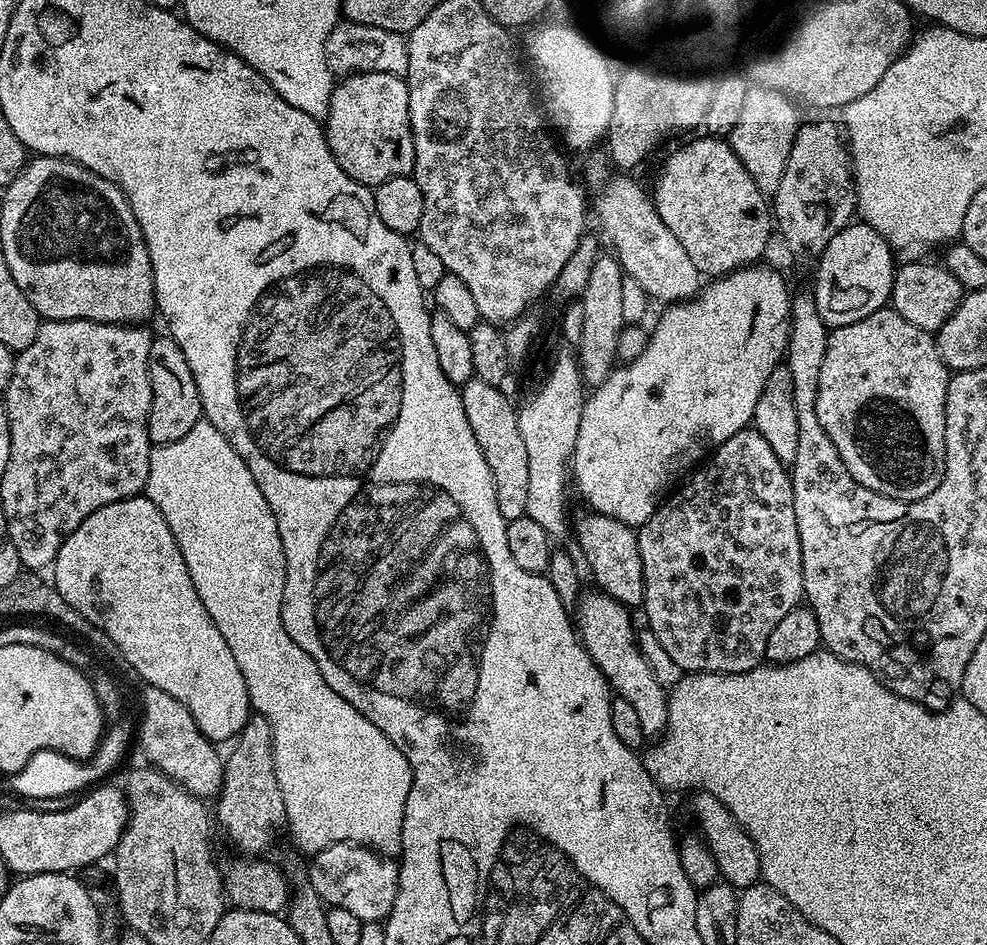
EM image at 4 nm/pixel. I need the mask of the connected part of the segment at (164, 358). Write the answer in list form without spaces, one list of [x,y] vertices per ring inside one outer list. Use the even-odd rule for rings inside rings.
[[[167,334],[157,335],[150,346],[150,414],[148,415],[148,437],[153,445],[178,442],[195,424],[202,419],[200,395],[194,382],[194,374],[190,374],[190,362],[186,362],[186,354]]]

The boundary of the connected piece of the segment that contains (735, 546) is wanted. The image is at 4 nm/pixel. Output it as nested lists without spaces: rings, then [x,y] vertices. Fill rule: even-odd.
[[[749,426],[715,449],[707,457],[706,463],[697,467],[683,481],[683,484],[684,489],[680,493],[677,491],[667,502],[661,503],[656,513],[645,524],[639,525],[636,533],[638,550],[642,554],[642,574],[644,575],[642,613],[644,612],[645,618],[648,619],[647,631],[658,638],[662,649],[670,654],[670,658],[677,663],[684,674],[745,672],[751,668],[761,667],[766,654],[766,642],[774,626],[778,626],[778,622],[782,622],[782,618],[786,618],[786,614],[790,614],[790,610],[794,610],[804,600],[802,546],[798,542],[798,518],[794,518],[794,490],[789,469],[780,461],[778,454],[770,450],[770,442],[766,442],[766,438],[762,438],[762,434],[758,434],[755,427]]]

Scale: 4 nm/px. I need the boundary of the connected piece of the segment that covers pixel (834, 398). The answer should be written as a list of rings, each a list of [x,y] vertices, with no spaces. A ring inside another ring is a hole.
[[[891,306],[879,308],[874,314],[858,322],[829,331],[826,359],[822,362],[822,379],[818,382],[818,422],[822,422],[822,430],[830,434],[834,448],[838,450],[842,462],[846,462],[846,470],[850,470],[850,474],[859,484],[883,496],[909,502],[926,498],[939,486],[944,477],[946,458],[946,390],[949,375],[950,369],[940,357],[940,347],[936,344],[935,335],[906,322],[906,318],[902,318],[902,314],[898,314]]]

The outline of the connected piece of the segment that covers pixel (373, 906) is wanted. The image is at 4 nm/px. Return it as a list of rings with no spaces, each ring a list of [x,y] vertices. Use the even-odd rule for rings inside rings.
[[[332,844],[329,848],[315,853],[311,860],[312,864],[307,865],[308,877],[314,890],[328,908],[350,910],[350,914],[355,914],[365,924],[387,920],[394,906],[394,894],[398,894],[398,874],[400,873],[400,865],[391,855],[374,852],[360,844]]]

